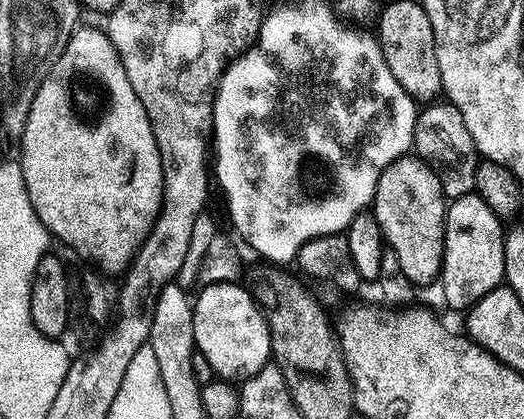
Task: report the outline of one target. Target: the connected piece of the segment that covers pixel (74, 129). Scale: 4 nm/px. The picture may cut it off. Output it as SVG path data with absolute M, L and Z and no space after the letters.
M76 27L75 33L69 38L61 58L49 70L49 74L41 82L37 90L37 98L33 98L33 106L29 110L29 118L25 122L25 130L21 137L23 143L23 177L25 178L25 190L29 194L29 202L37 214L37 218L47 231L51 233L56 241L59 240L67 248L72 248L79 256L84 256L87 260L92 260L96 264L96 269L104 273L122 273L127 265L131 263L136 252L139 251L143 239L147 237L151 229L152 222L155 221L158 208L163 201L163 167L161 166L161 154L157 150L155 135L151 129L151 120L145 114L145 106L141 106L141 98L137 98L137 90L129 86L129 78L125 74L125 66L113 46L109 42L106 31L99 28Z

